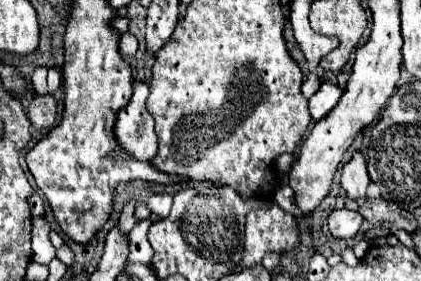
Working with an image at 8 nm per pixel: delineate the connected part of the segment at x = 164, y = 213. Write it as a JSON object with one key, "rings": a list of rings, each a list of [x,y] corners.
{"rings":[[[161,193],[161,195],[151,195],[151,197],[147,199],[147,207],[151,209],[151,213],[161,215],[161,217],[165,219],[165,217],[169,217],[169,211],[171,211],[171,201],[173,201],[173,197],[171,197],[171,195],[167,195],[167,193]]]}

